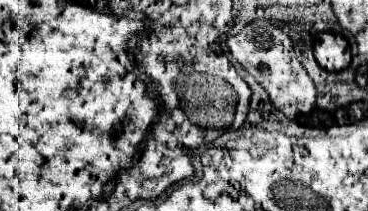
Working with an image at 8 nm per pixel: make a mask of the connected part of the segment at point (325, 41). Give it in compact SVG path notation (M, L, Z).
M319 33L313 39L313 53L317 63L327 71L343 71L351 63L349 43L337 33Z

